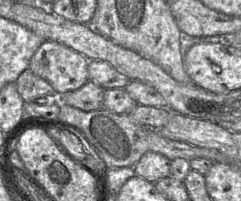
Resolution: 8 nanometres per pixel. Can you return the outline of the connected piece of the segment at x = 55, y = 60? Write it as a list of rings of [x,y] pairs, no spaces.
[[[44,40],[35,51],[28,68],[46,80],[56,96],[74,91],[88,81],[88,59],[74,49],[52,41]]]

